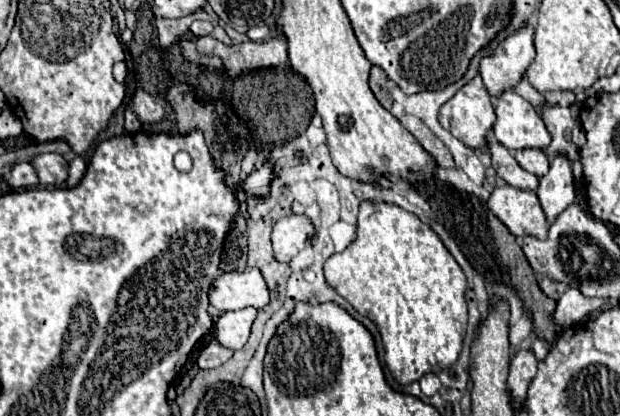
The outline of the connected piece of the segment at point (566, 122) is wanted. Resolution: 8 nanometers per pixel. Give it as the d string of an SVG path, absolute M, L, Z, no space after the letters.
M549 105L543 109L543 121L547 125L547 131L551 133L553 141L545 149L547 157L555 155L567 155L567 159L573 163L579 159L579 147L571 145L571 129L579 123L579 109L577 107L561 107L561 105Z

